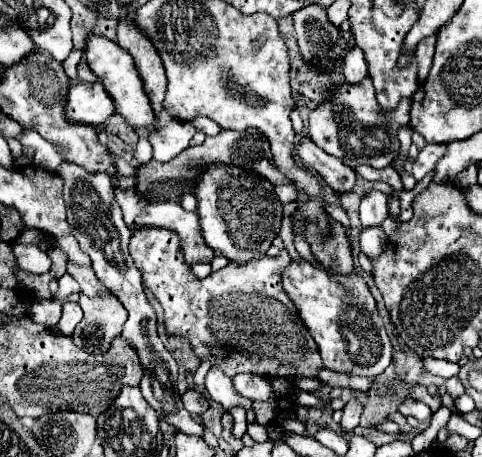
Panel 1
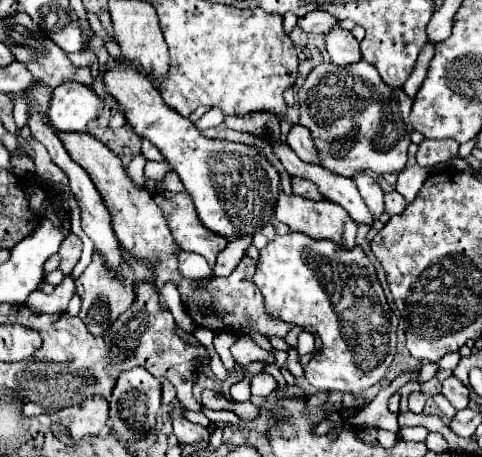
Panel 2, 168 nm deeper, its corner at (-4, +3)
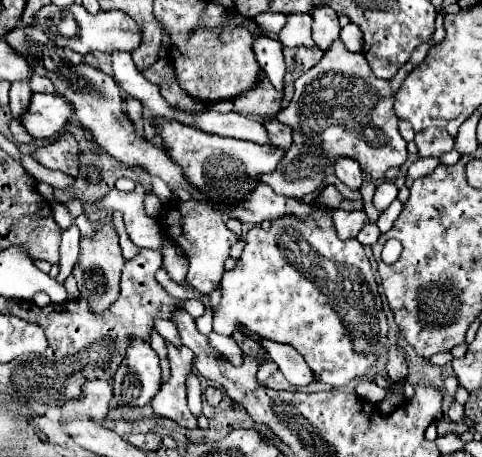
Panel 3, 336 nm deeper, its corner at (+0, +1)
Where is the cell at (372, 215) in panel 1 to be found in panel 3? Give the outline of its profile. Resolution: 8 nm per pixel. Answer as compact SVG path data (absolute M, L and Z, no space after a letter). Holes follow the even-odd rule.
M344 157L344 159L340 159L340 161L336 163L336 177L338 177L342 183L346 183L352 191L360 191L362 181L364 181L360 165L358 165L356 161L348 159L348 157Z

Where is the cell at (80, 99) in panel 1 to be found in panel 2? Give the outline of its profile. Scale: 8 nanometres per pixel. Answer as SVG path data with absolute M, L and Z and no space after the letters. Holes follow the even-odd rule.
M62 83L52 91L48 121L54 131L82 133L86 125L98 119L104 99L82 83Z

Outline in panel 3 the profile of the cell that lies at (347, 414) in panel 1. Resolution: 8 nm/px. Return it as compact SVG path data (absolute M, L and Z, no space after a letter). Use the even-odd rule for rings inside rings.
M322 209L312 213L308 221L282 217L272 223L268 233L262 227L254 227L246 233L244 241L246 247L238 265L232 271L226 271L220 281L222 301L214 313L214 331L220 335L232 335L234 325L244 323L262 339L290 343L306 359L314 373L314 381L328 383L332 387L344 387L354 379L366 377L366 373L376 367L378 357L386 347L388 325L384 325L386 315L372 265L358 239L340 241L332 219L326 209Z

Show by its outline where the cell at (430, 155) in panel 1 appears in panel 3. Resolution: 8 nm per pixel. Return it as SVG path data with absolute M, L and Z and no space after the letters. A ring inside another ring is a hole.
M424 129L416 133L414 143L418 145L418 157L442 157L454 149L454 137L440 129Z

